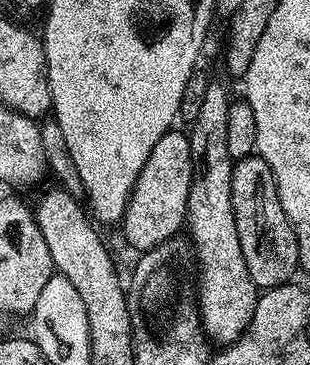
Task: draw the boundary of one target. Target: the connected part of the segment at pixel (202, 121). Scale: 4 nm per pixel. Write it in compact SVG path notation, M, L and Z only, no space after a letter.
M208 86L205 101L201 101L201 113L190 120L189 138L191 156L193 157L193 181L189 189L187 202L186 234L191 234L191 247L195 250L195 263L199 266L199 291L197 287L197 308L199 321L203 326L203 334L212 344L230 345L238 341L245 333L249 321L253 317L253 309L257 305L260 292L255 286L253 277L249 277L249 269L245 265L245 253L241 253L241 241L237 237L237 225L233 217L233 201L231 200L231 168L233 160L229 148L225 146L227 139L229 105L232 100L223 87Z

